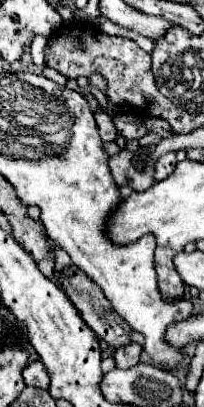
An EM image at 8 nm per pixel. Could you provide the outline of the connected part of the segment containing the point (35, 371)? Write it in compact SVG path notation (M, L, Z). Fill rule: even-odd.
M33 361L23 369L23 377L25 377L25 385L29 387L37 387L41 391L45 391L49 387L49 375L45 373L45 367L41 365L41 361Z

